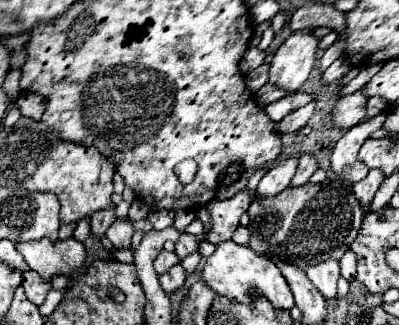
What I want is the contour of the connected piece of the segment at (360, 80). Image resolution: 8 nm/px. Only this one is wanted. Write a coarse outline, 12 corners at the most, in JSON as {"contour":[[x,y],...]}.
{"contour":[[382,65],[362,67],[360,73],[342,89],[350,95],[362,89]]}

